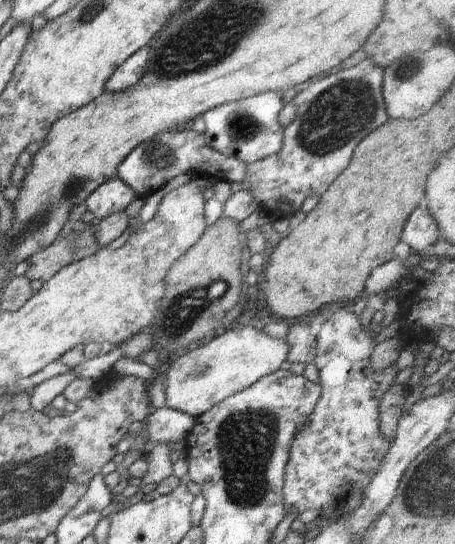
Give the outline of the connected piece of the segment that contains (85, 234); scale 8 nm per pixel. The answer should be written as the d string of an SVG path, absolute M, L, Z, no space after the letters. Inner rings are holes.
M68 220L52 245L41 249L27 259L27 280L47 282L63 267L84 258L96 255L99 246L95 231L89 223Z

